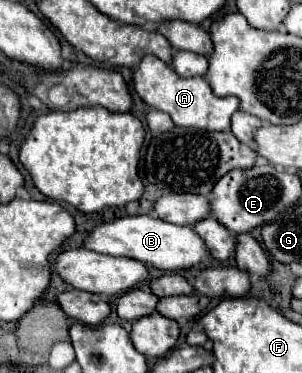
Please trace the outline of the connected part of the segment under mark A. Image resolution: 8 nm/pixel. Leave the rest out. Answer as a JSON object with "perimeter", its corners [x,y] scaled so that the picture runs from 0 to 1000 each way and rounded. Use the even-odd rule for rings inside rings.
{"perimeter":[[[477,150],[457,182],[444,188],[444,236],[457,257],[503,290],[563,306],[583,338],[695,349],[695,354],[762,354],[762,316],[795,290],[788,263],[748,257],[728,263],[695,241],[695,225],[669,204],[596,209],[576,198],[576,182],[536,166],[517,150]]]}

